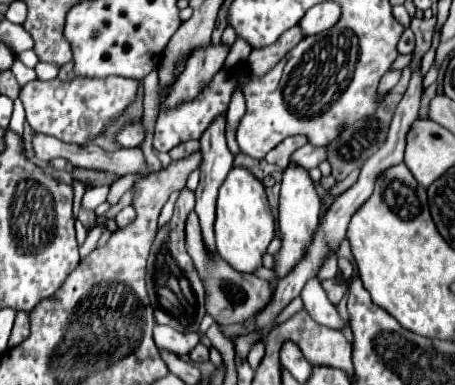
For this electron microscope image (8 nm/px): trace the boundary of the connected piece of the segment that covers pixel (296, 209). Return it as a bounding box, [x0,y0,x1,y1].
[276,165,320,279]

